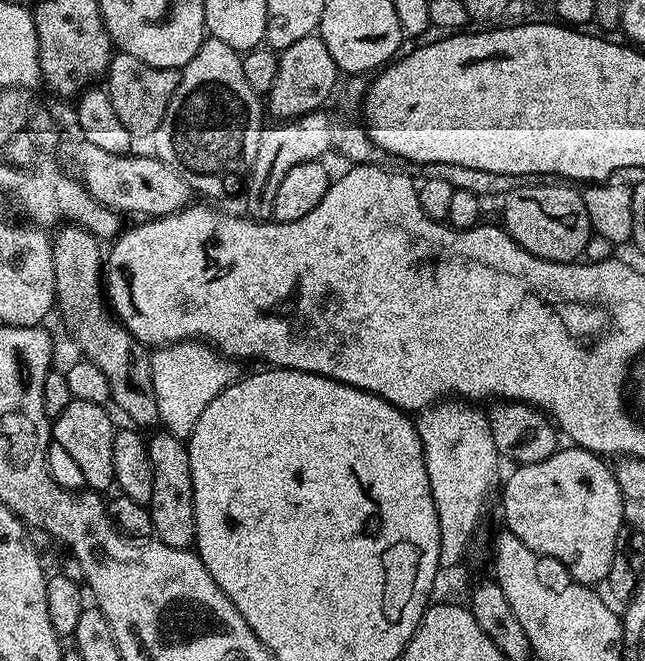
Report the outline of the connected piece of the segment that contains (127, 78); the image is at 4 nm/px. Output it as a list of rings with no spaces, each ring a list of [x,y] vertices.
[[[121,51],[113,55],[106,73],[106,91],[110,102],[113,103],[115,114],[118,114],[123,126],[126,126],[126,130],[131,132],[133,137],[151,138],[156,135],[158,126],[166,114],[166,106],[170,106],[170,98],[180,85],[180,78],[181,73],[175,68],[150,66],[134,58],[134,54]]]

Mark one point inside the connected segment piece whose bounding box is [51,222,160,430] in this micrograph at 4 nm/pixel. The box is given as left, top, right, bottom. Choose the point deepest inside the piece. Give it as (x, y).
(80, 290)

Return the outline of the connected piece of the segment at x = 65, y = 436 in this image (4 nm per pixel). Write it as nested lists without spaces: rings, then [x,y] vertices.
[[[73,399],[62,414],[55,416],[50,428],[55,444],[62,446],[62,450],[68,451],[74,462],[78,462],[85,485],[101,494],[107,493],[107,488],[111,489],[114,484],[114,438],[117,429],[112,428],[112,416],[108,410],[103,404]]]

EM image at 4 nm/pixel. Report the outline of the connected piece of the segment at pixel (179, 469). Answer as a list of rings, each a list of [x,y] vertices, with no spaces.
[[[156,431],[151,433],[153,436],[147,437],[150,466],[154,470],[154,494],[150,505],[152,530],[155,539],[161,540],[166,546],[191,549],[196,538],[196,519],[188,446],[174,434]]]

